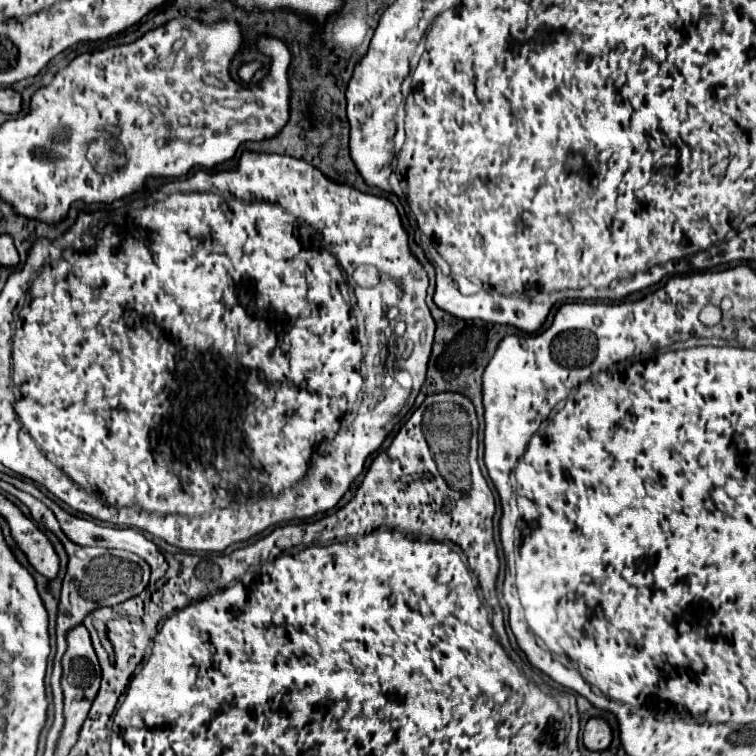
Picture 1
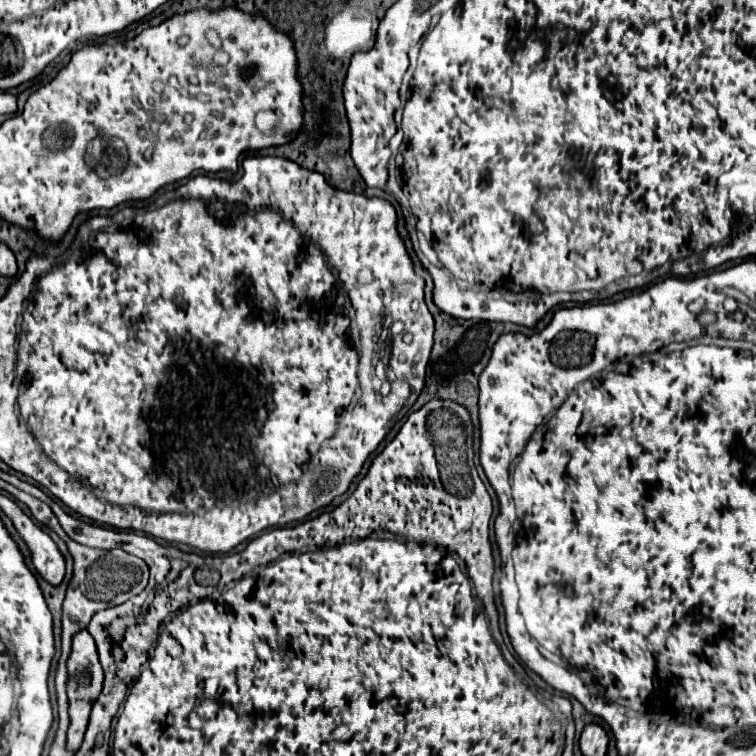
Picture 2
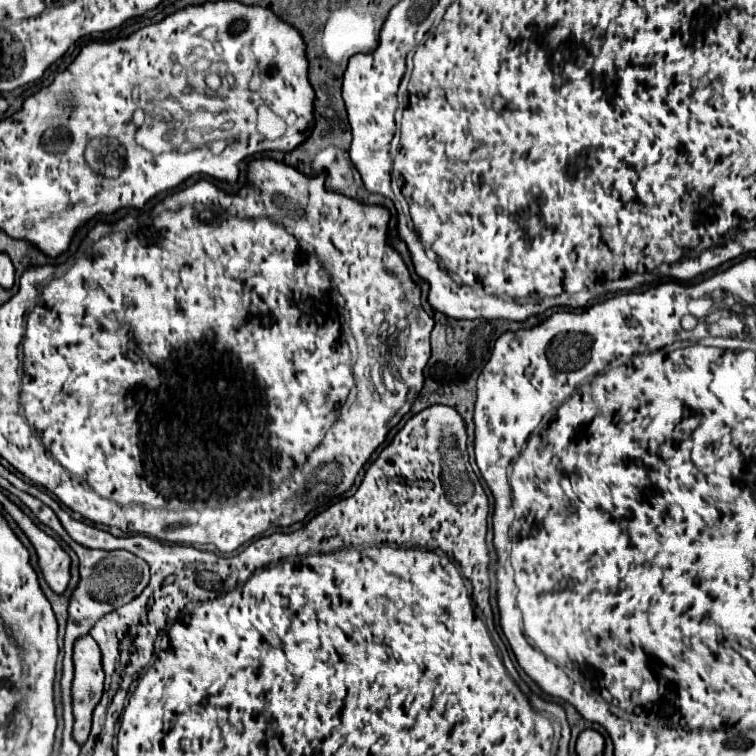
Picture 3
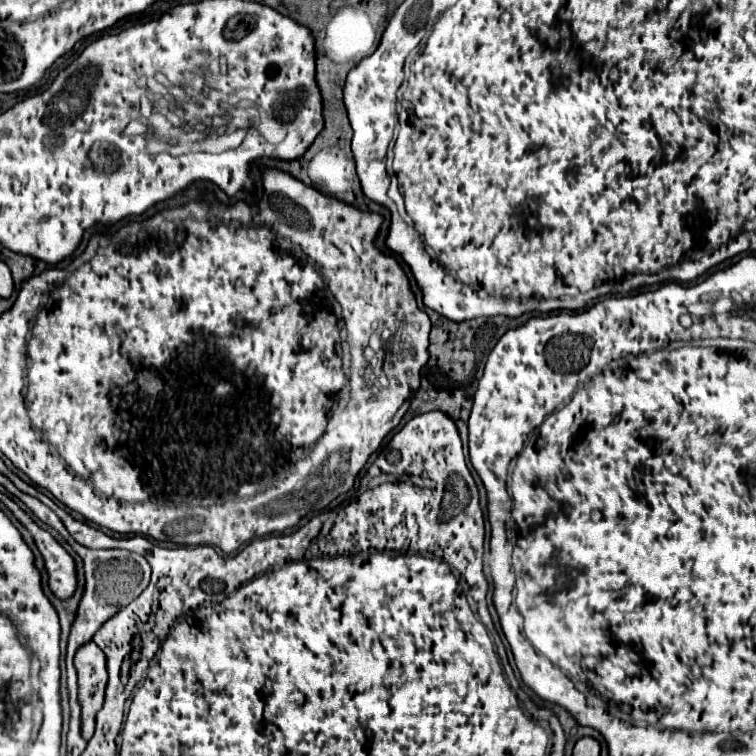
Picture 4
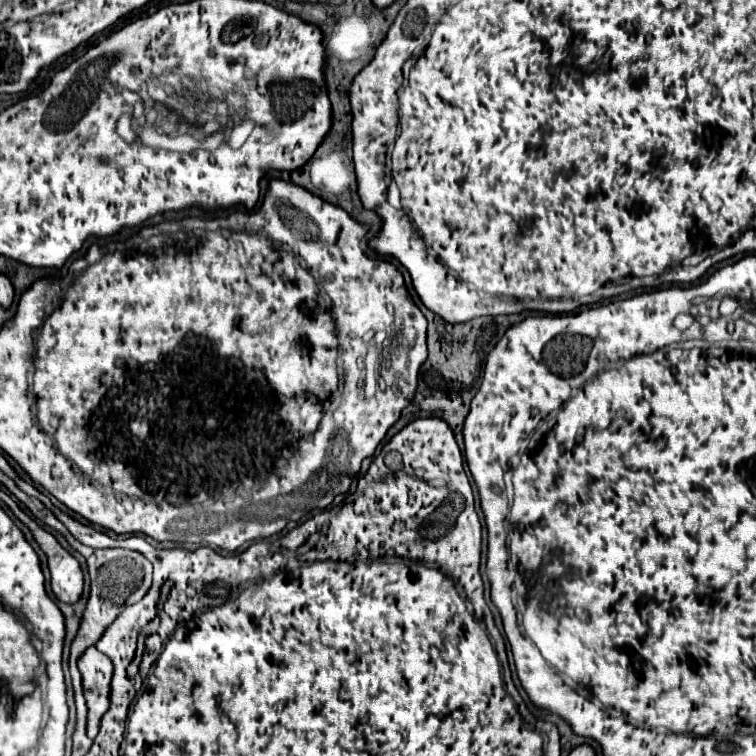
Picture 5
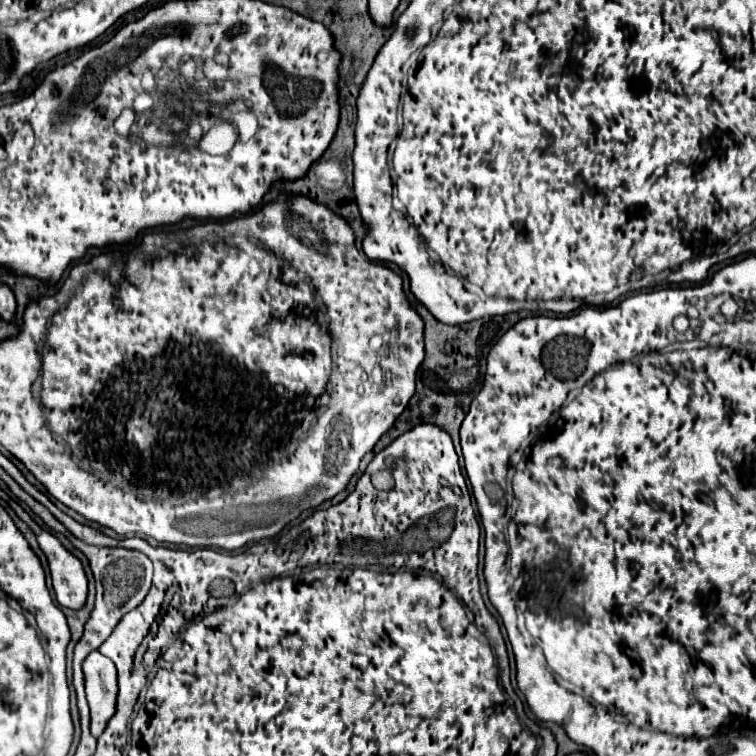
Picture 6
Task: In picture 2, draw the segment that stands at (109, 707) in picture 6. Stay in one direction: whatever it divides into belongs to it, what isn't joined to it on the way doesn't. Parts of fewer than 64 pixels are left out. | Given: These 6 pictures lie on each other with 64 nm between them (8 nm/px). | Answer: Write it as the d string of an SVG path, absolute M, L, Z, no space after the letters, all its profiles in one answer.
M80 630L76 636L72 636L72 652L68 656L66 670L68 670L66 692L68 692L68 714L70 714L70 726L66 732L66 746L68 746L68 750L76 752L84 740L84 730L88 726L90 710L92 710L92 704L96 702L96 698L102 690L102 680L104 680L104 672L102 672L102 666L98 662L98 650L96 650L94 638L90 636L88 630Z

